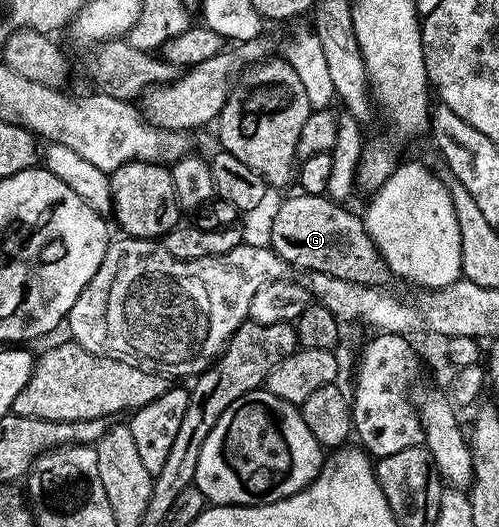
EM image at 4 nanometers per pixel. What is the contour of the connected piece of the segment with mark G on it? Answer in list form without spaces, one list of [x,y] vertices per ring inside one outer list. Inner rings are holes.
[[[296,194],[277,208],[270,226],[269,245],[291,267],[336,276],[350,283],[383,287],[390,280],[386,262],[368,236],[365,221],[346,208],[323,194]]]

